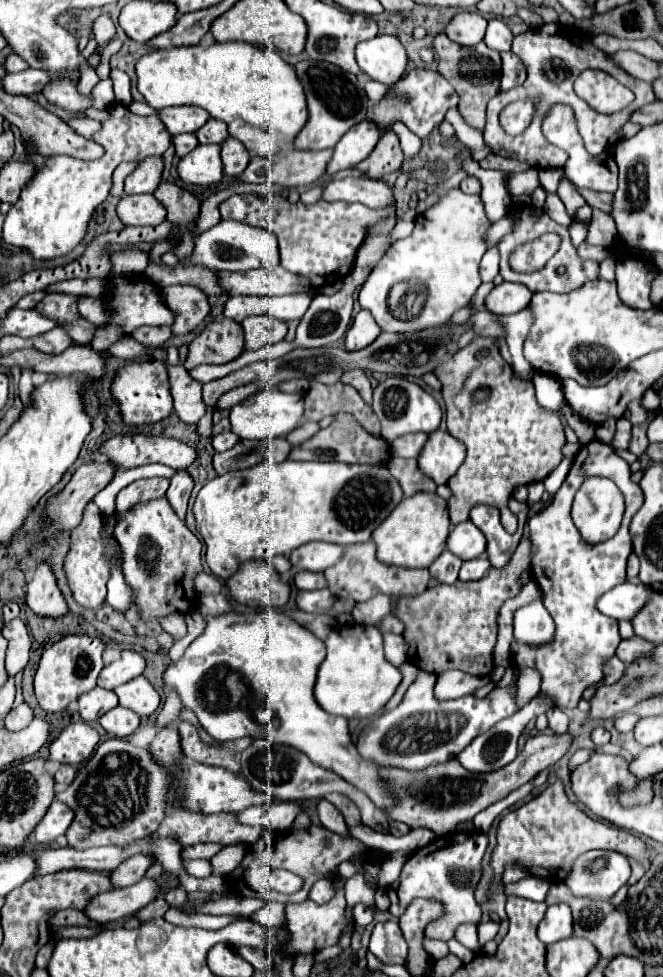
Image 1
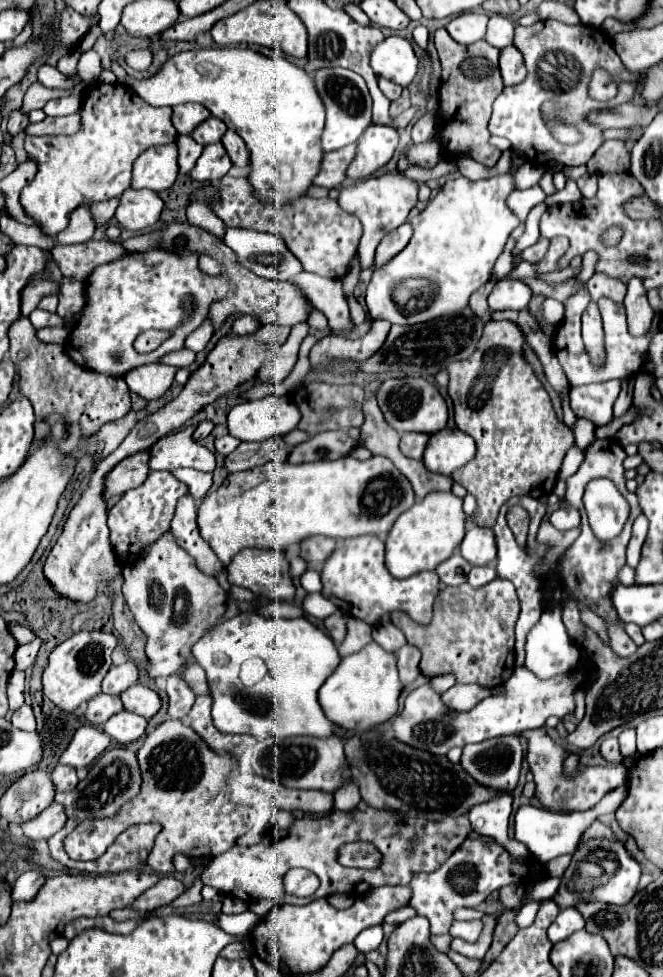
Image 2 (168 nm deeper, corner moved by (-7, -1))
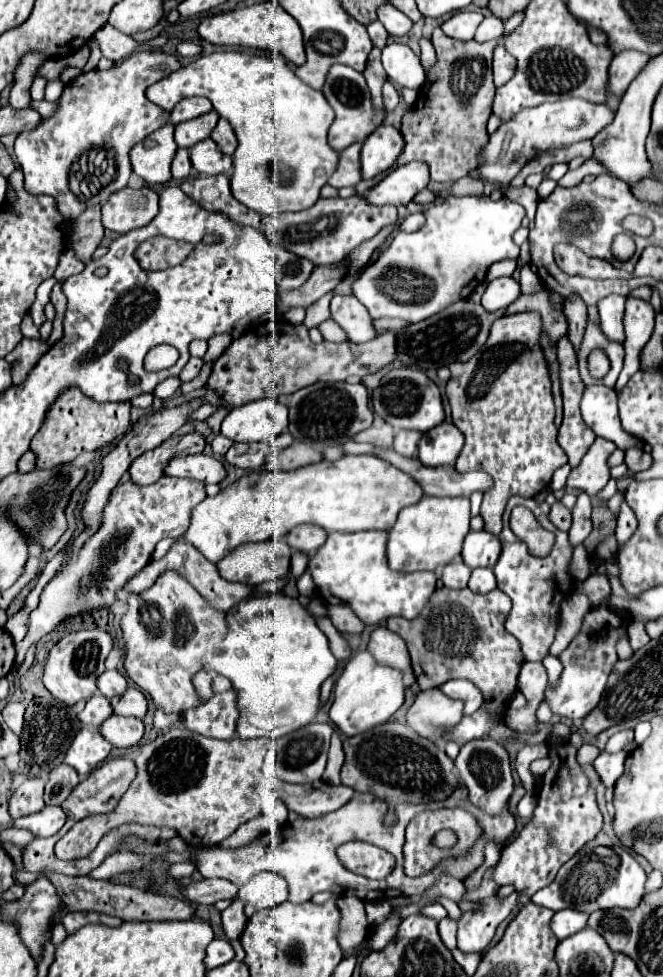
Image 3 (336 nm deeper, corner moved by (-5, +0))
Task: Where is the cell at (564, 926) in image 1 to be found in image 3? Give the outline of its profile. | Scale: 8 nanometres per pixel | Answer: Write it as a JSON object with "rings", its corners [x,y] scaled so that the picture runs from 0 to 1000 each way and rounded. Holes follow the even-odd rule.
{"rings":[[[858,930],[840,932],[834,937],[834,941],[831,941],[831,951],[840,957],[840,961],[846,963],[846,961],[882,951],[885,949],[885,941],[888,941],[888,937],[882,937],[876,932],[858,932]]]}

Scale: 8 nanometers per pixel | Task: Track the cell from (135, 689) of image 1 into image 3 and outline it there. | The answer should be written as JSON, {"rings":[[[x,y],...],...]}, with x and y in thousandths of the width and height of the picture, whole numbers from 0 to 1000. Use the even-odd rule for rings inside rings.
{"rings":[[[195,701],[183,713],[167,715],[167,724],[176,732],[198,732],[216,736],[222,730],[222,715],[204,701]]]}

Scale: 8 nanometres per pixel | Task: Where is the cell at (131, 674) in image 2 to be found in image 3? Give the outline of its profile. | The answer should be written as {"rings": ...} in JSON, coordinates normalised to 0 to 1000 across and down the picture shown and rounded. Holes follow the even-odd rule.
{"rings":[[[176,685],[158,687],[146,695],[146,705],[149,705],[152,711],[158,711],[161,715],[167,715],[167,713],[176,713],[176,711],[186,711],[189,709],[192,695]]]}

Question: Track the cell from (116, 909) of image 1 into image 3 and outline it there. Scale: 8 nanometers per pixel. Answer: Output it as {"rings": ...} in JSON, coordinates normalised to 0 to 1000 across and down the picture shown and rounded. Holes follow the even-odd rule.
{"rings":[[[306,900],[279,908],[279,920],[285,920],[288,924],[321,926],[330,920],[354,920],[357,912],[360,910],[339,900]]]}

